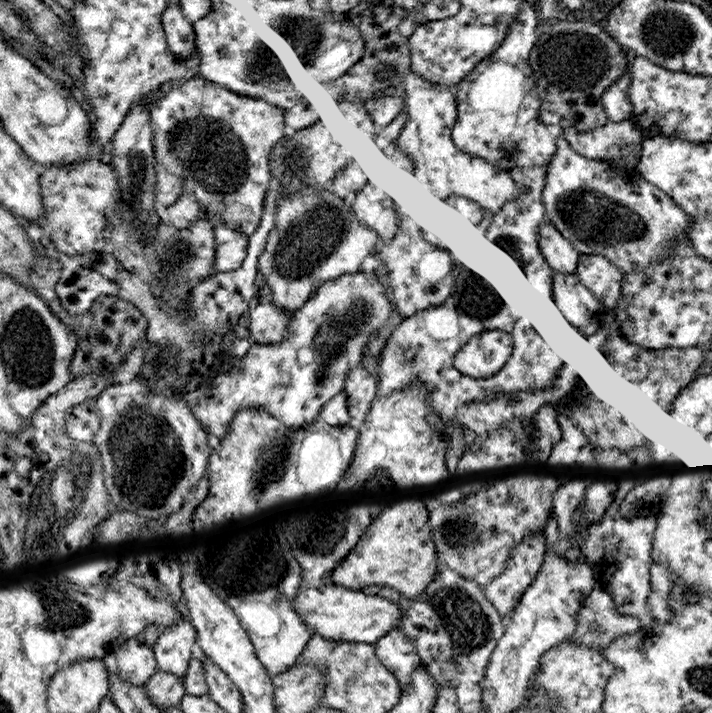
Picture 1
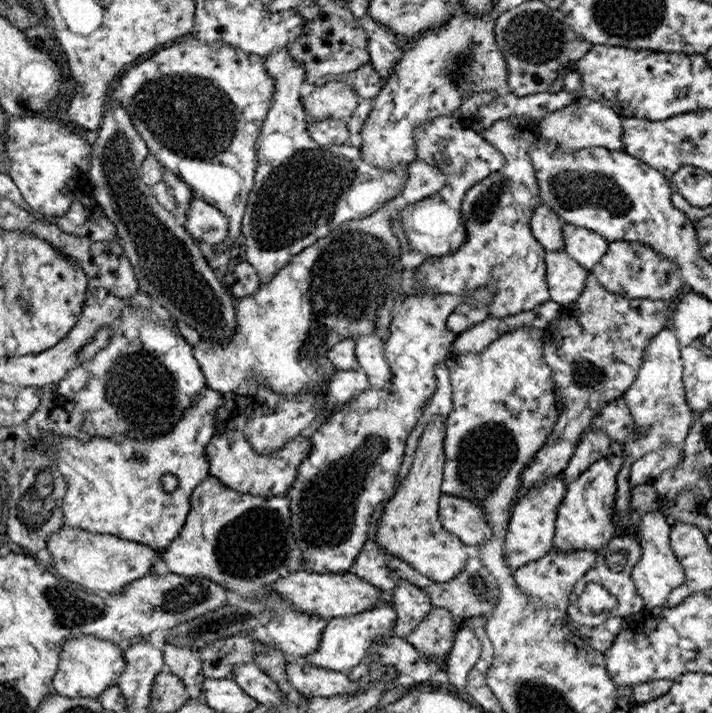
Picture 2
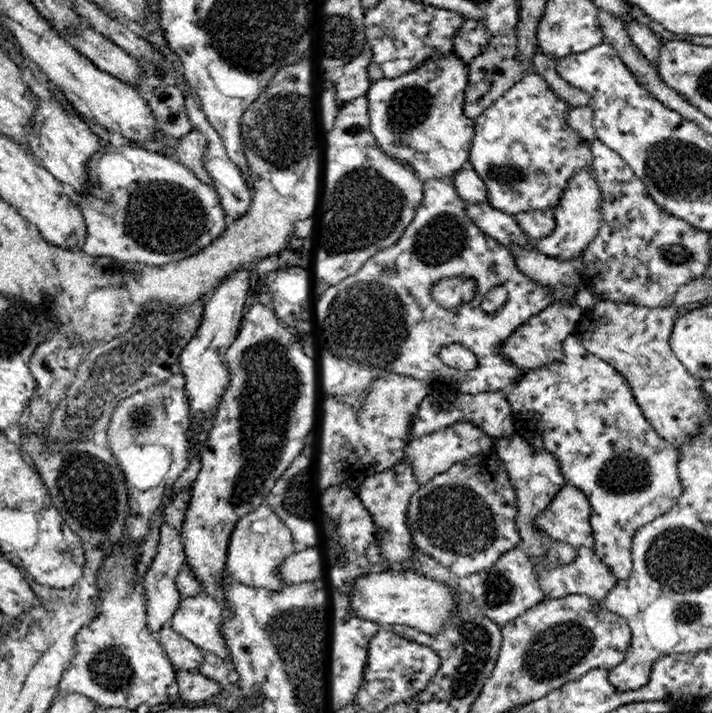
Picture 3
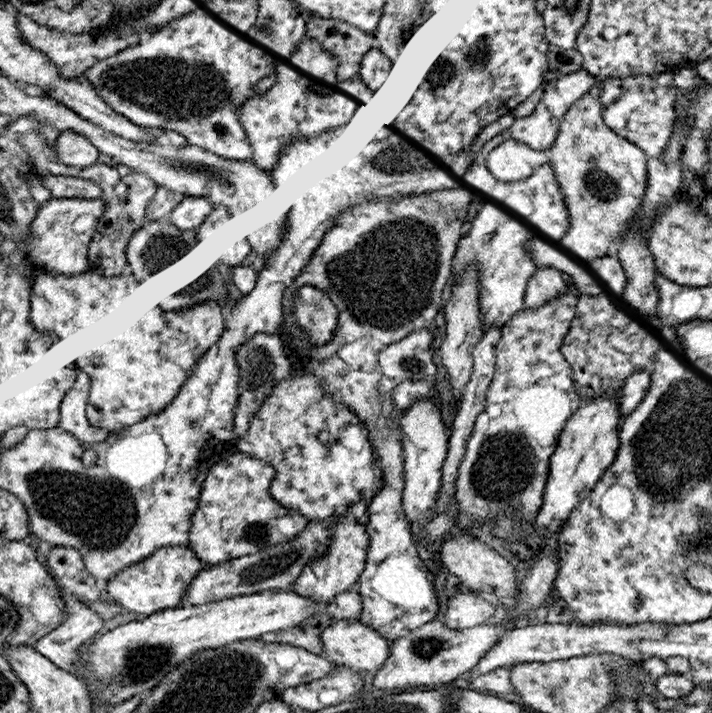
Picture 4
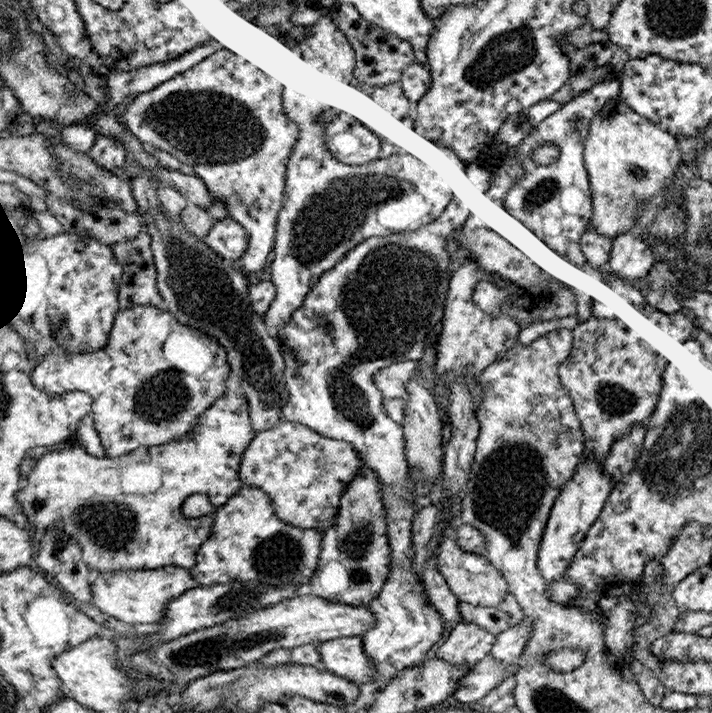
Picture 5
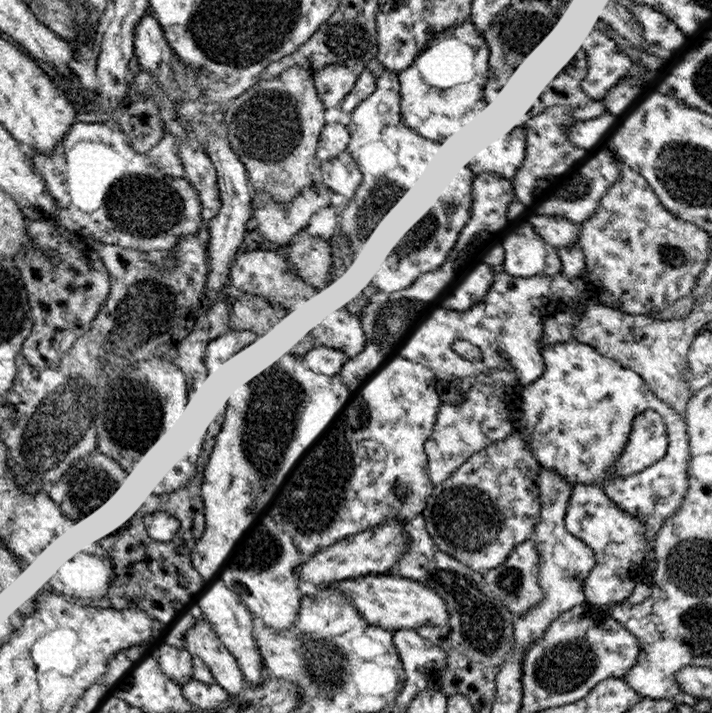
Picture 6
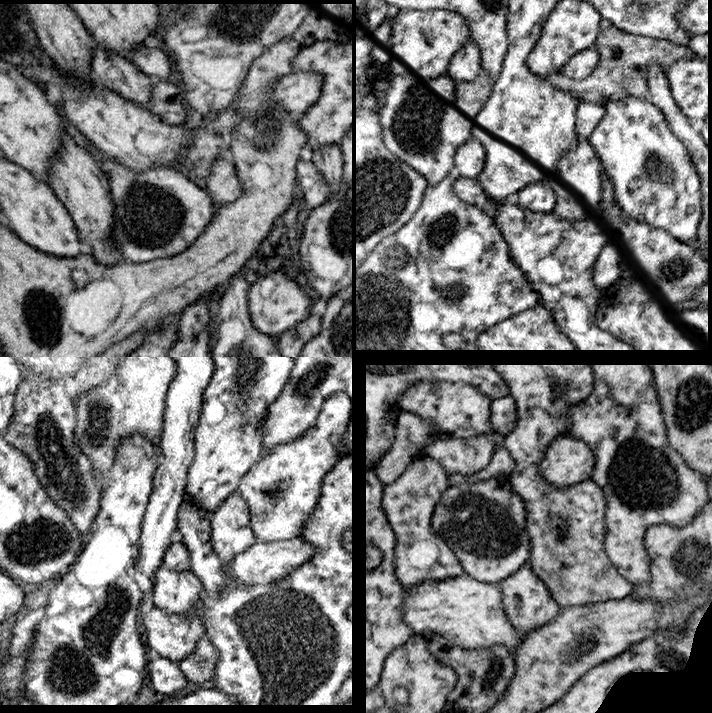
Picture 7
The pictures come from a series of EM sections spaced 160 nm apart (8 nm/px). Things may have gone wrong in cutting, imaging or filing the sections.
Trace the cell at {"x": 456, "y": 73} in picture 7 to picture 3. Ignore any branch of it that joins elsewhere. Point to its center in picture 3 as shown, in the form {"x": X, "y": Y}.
{"x": 471, "y": 40}

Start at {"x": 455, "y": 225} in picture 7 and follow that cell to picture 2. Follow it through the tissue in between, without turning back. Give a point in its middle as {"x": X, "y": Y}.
{"x": 502, "y": 252}

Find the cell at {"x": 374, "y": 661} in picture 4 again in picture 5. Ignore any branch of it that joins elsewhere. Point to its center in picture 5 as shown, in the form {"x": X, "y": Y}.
{"x": 346, "y": 658}

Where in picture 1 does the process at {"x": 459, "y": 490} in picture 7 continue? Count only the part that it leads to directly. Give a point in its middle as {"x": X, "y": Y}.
{"x": 477, "y": 538}

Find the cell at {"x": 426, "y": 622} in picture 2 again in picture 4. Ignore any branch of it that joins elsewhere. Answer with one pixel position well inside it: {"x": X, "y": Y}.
{"x": 464, "y": 612}

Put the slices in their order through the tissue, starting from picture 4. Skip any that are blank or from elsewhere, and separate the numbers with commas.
4, 5, 2, 1, 6, 3, 7

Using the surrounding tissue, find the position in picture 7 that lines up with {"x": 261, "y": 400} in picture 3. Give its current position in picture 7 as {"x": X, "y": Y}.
{"x": 243, "y": 388}

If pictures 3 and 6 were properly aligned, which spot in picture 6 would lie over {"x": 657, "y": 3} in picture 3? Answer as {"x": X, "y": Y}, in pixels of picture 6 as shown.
{"x": 687, "y": 25}

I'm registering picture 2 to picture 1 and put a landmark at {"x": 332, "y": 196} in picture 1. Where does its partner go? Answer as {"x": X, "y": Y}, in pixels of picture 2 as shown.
{"x": 316, "y": 154}

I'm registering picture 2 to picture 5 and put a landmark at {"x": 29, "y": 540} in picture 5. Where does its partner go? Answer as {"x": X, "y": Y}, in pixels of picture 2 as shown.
{"x": 11, "y": 515}

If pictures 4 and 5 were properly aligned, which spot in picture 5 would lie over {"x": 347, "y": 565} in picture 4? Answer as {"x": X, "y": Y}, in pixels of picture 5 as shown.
{"x": 362, "y": 584}

